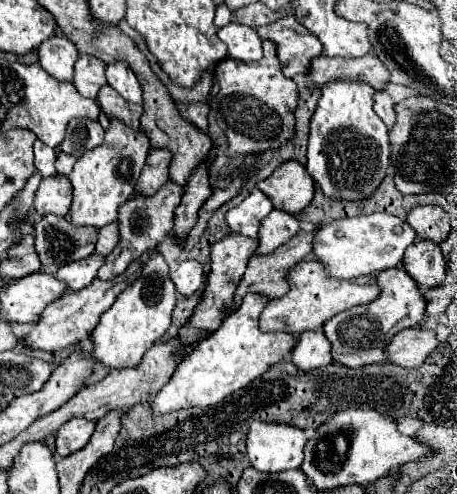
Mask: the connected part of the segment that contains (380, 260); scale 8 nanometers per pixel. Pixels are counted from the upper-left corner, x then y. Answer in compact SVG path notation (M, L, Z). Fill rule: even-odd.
M371 213L361 217L337 219L323 223L315 231L313 255L333 279L353 279L361 275L375 275L387 267L397 267L403 261L405 249L417 239L415 231L399 217L387 213Z

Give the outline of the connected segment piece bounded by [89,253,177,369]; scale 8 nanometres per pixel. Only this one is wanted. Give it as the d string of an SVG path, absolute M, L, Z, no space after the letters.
M161 253L153 255L143 265L141 277L115 299L115 303L101 315L99 323L89 333L89 339L93 343L91 357L109 369L137 367L149 347L167 331L175 301L177 297L175 287L169 279L169 267Z

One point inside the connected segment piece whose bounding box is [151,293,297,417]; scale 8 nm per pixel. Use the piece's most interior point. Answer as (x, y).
(238, 351)

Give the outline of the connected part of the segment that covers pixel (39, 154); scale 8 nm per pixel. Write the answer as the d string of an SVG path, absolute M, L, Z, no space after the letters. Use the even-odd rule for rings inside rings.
M37 139L33 145L35 167L43 177L57 175L55 168L55 151Z

